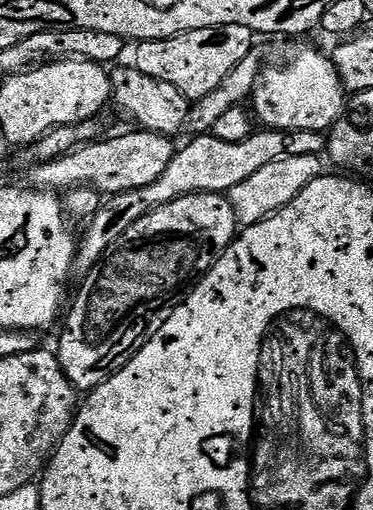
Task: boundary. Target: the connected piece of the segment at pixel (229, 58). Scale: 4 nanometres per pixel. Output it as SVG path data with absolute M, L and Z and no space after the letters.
M218 25L217 27L201 27L195 31L182 33L169 39L141 41L134 46L135 61L133 68L141 71L141 75L149 75L158 81L169 83L181 91L190 102L199 101L209 91L216 89L245 59L253 52L253 34L249 27L240 25Z

